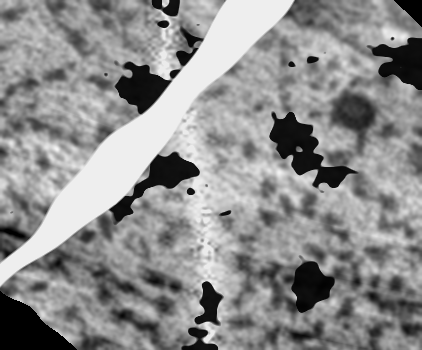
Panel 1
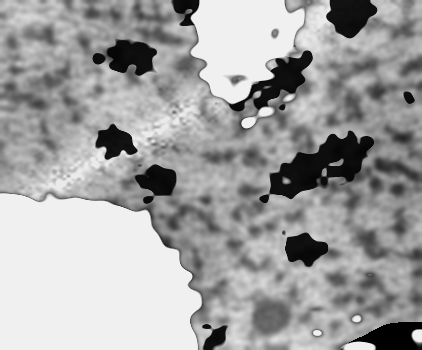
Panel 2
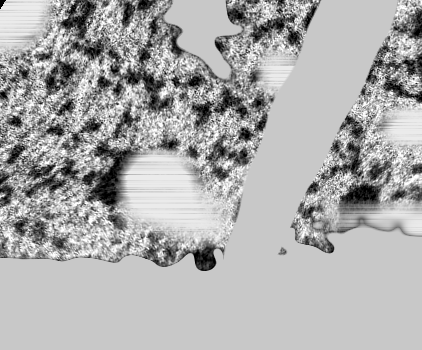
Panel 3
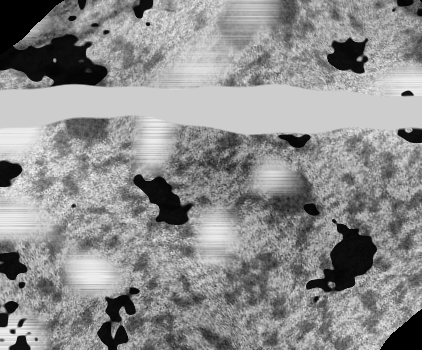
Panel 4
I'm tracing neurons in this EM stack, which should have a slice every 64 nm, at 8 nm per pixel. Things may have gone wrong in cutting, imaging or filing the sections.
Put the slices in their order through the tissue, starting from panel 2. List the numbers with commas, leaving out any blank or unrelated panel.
2, 1, 4, 3

